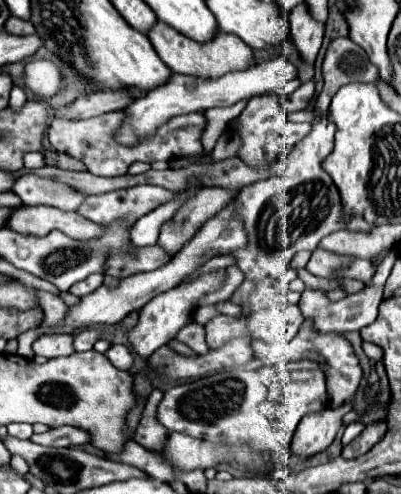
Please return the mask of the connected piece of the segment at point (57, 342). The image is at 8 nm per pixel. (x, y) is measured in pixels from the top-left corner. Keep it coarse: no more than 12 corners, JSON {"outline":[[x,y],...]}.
{"outline":[[39,336],[37,356],[59,358],[73,354],[73,336]]}

